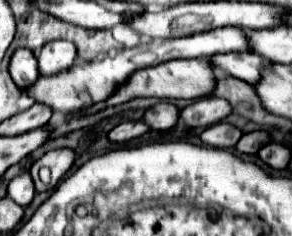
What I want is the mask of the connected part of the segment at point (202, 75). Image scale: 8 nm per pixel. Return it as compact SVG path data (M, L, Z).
M196 58L196 60L172 60L172 62L164 62L152 68L142 68L138 72L134 72L130 76L130 80L126 80L126 84L122 84L114 96L110 96L106 102L92 106L90 110L86 110L84 114L90 112L98 112L106 106L116 106L122 102L128 102L132 98L138 96L154 96L154 98L186 98L186 100L194 100L194 98L202 98L208 96L214 90L214 68L210 68L210 62L206 58Z

